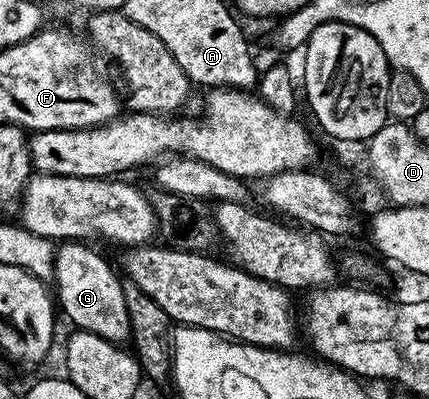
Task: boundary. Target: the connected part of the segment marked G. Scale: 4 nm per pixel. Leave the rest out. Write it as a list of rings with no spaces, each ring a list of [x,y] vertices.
[[[64,241],[55,250],[52,281],[53,284],[56,283],[54,293],[58,300],[59,312],[63,316],[65,313],[76,324],[75,328],[77,330],[102,335],[102,339],[107,341],[127,342],[131,338],[132,332],[130,331],[130,315],[126,315],[126,297],[123,282],[120,277],[118,279],[115,271],[100,254],[84,245],[87,244],[80,241]]]

